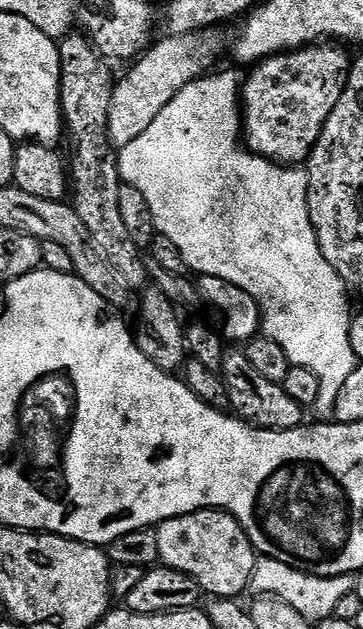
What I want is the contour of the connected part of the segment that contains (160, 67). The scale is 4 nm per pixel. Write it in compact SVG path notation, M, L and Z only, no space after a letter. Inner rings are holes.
M214 27L203 29L200 33L188 33L178 37L162 36L162 41L154 40L149 48L126 68L130 69L126 71L125 78L122 81L120 78L113 86L111 111L107 111L107 131L110 145L120 147L139 139L139 135L143 135L143 131L147 131L147 127L151 127L151 123L155 121L155 115L159 115L159 111L163 111L163 107L167 107L167 103L171 103L171 99L175 99L175 95L179 95L179 91L200 82L197 80L220 59L221 52L224 49L226 52L227 41L221 38L221 31L220 28Z

